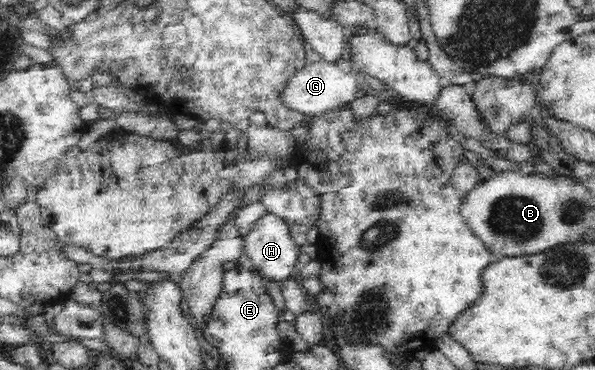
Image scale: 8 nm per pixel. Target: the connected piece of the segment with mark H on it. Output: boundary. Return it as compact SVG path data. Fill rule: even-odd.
M268 212L250 228L245 235L245 243L244 260L249 262L254 270L265 276L267 281L286 281L293 278L294 268L298 262L299 247L293 241L286 219Z

